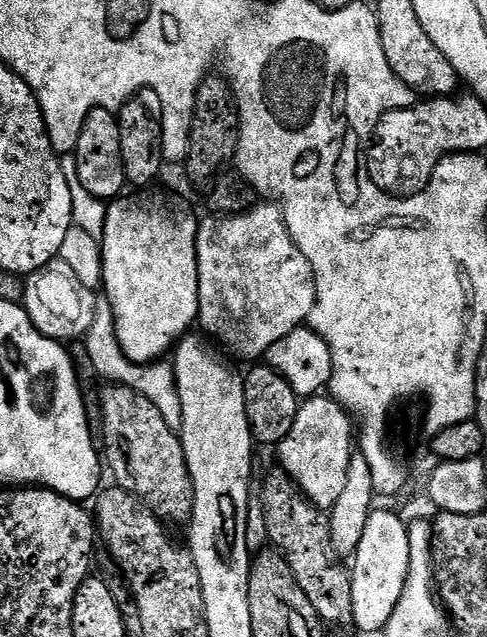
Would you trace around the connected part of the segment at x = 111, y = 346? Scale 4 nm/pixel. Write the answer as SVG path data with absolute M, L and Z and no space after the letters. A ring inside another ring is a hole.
M105 297L99 298L96 305L96 317L84 337L85 343L86 355L90 358L91 365L106 378L106 381L148 397L148 401L152 401L152 405L160 409L160 417L164 417L166 424L172 430L181 432L182 398L178 392L178 380L174 378L173 366L166 361L137 363L126 356L116 333L114 310L110 308L110 300Z

